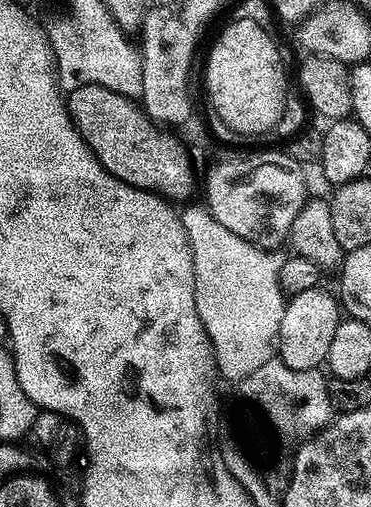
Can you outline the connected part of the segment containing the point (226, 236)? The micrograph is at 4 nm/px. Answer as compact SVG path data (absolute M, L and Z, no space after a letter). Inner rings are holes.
M191 205L180 213L180 222L192 248L196 310L212 340L211 356L216 359L219 376L239 383L270 360L277 348L286 304L277 281L285 254L226 231L207 208Z

